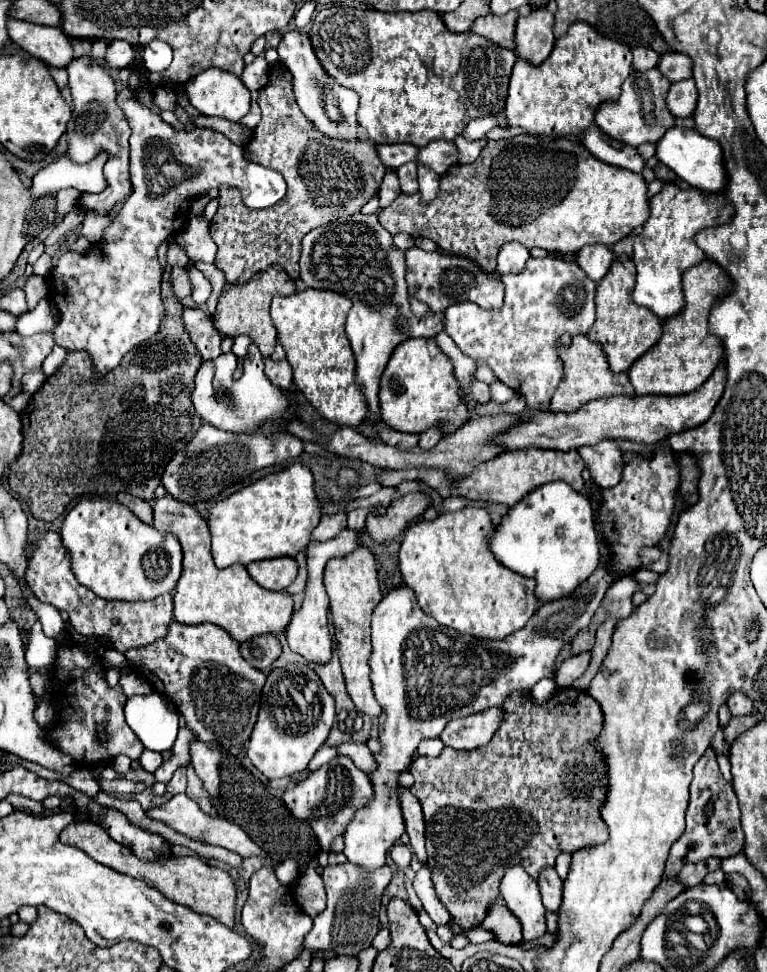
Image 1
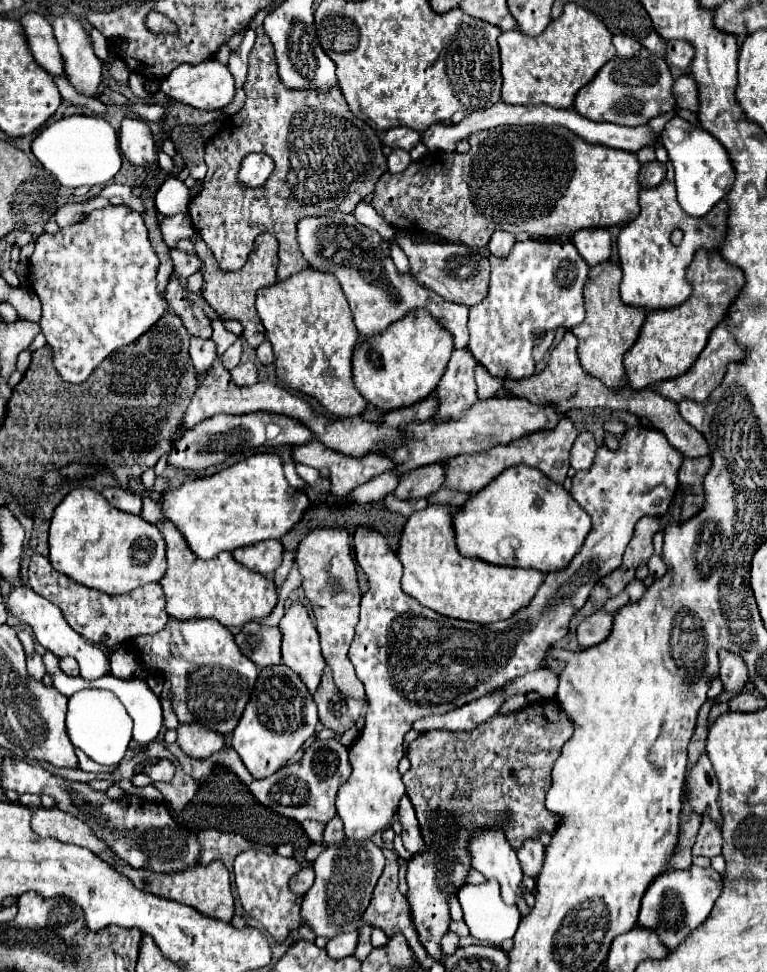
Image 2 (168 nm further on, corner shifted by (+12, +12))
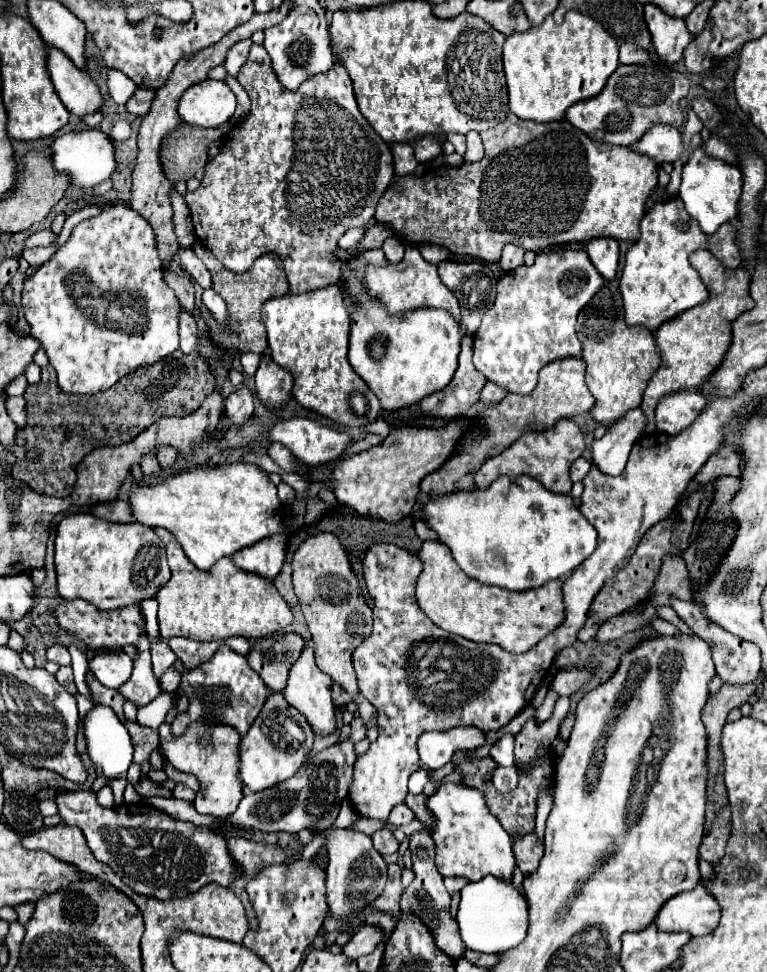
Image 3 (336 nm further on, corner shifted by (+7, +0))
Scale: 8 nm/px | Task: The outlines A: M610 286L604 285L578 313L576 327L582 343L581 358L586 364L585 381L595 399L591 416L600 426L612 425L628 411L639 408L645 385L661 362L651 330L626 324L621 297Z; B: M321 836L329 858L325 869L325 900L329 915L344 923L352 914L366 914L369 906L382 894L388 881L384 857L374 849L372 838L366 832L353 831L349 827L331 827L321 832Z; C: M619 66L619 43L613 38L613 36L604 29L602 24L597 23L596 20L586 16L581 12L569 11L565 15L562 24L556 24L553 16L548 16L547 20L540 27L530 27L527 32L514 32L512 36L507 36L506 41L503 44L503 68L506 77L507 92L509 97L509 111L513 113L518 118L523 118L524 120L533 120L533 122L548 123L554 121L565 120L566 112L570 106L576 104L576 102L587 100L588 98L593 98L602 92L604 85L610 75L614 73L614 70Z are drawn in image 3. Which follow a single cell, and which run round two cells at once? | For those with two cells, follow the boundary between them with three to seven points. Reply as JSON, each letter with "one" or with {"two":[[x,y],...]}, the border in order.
{"A":"one","B":"one","C":"one"}

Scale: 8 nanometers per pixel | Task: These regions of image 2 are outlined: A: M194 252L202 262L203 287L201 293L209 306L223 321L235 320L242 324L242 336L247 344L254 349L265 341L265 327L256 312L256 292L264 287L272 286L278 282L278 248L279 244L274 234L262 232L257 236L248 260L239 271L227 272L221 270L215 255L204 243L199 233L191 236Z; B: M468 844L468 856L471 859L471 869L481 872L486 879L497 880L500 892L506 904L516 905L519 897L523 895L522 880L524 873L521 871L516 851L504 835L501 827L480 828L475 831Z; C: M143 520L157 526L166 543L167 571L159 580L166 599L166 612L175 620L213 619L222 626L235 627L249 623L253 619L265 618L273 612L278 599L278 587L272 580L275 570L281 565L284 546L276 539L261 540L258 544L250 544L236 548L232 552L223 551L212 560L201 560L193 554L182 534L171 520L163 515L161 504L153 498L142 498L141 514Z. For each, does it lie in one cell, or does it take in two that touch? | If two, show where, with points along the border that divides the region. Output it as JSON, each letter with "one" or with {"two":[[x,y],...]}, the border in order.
{"A":"one","B":"one","C":{"two":[[232,552],[231,555],[244,566],[271,577]]}}

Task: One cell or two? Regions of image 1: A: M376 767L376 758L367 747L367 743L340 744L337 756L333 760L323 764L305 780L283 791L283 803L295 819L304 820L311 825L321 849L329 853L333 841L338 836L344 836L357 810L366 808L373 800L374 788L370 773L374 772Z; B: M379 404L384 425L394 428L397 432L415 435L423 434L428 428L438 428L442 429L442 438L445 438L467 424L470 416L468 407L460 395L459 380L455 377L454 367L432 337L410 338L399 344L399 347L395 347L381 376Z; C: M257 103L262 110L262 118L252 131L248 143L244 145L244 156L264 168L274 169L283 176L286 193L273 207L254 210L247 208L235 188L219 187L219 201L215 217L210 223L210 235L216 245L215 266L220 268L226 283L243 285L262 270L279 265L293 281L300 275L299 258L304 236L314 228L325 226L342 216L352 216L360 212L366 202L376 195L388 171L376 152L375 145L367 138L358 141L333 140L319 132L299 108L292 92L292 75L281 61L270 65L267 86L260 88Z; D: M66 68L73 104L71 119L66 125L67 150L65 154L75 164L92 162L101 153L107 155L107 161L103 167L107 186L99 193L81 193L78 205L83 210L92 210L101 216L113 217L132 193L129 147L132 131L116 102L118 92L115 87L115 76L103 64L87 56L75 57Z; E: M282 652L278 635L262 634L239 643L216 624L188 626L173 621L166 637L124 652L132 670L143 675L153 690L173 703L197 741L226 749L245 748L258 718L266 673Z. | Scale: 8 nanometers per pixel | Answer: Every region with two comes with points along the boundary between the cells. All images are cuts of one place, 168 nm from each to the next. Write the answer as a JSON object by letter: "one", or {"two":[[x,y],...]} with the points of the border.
{"A":{"two":[[337,756],[346,755],[369,775]]},"B":"one","C":"one","D":"one","E":{"two":[[240,643],[240,655],[248,663],[265,673]]}}

